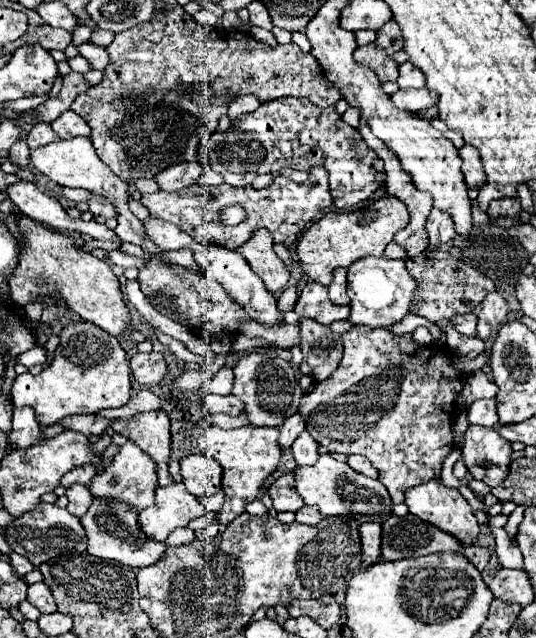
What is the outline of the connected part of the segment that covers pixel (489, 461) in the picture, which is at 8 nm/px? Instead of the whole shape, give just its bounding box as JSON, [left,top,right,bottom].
[462,426,512,488]

